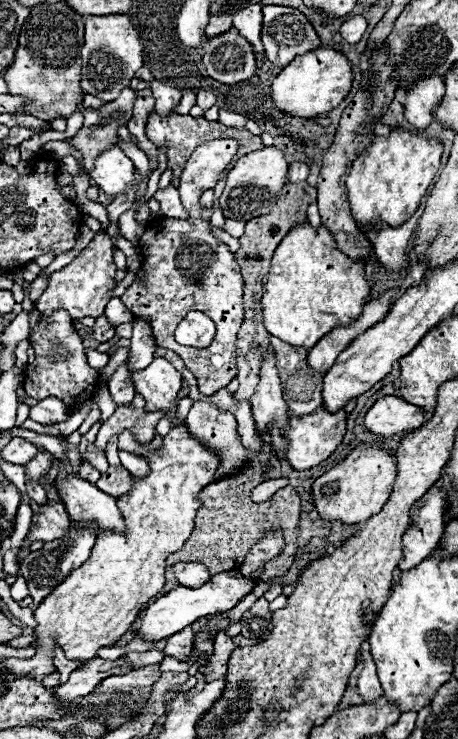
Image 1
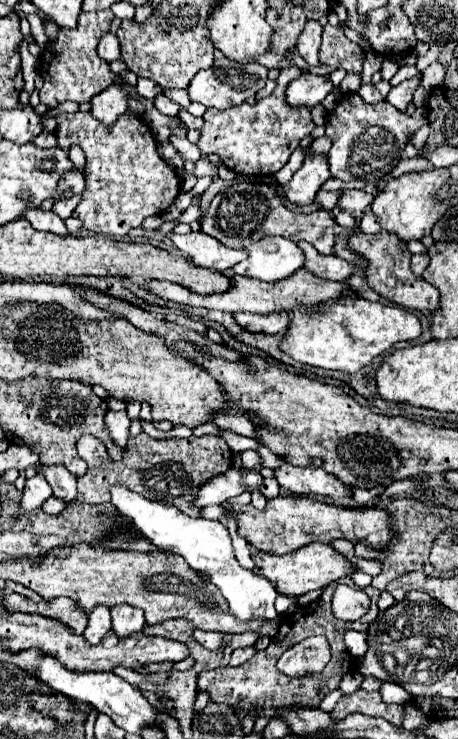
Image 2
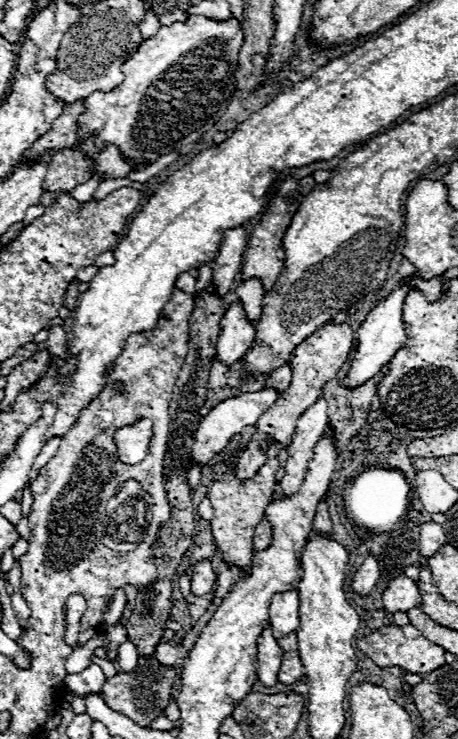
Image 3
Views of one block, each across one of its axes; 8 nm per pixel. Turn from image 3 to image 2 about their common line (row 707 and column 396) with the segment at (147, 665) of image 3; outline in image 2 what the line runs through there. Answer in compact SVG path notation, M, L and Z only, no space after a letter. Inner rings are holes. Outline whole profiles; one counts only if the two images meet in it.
M348 94L330 114L326 124L326 136L332 140L332 148L328 154L328 164L332 178L350 182L350 180L366 180L366 178L384 178L388 176L396 164L400 162L400 154L408 144L412 132L416 132L422 124L426 124L426 112L416 110L414 116L408 112L400 112L390 102L368 104L358 94Z

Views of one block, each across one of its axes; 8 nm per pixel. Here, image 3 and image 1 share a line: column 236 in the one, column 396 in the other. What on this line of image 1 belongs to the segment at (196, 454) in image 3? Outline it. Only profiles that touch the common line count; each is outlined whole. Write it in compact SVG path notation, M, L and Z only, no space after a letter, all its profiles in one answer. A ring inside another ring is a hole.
M384 396L368 410L364 426L376 436L394 436L420 428L424 424L424 410L398 398Z

